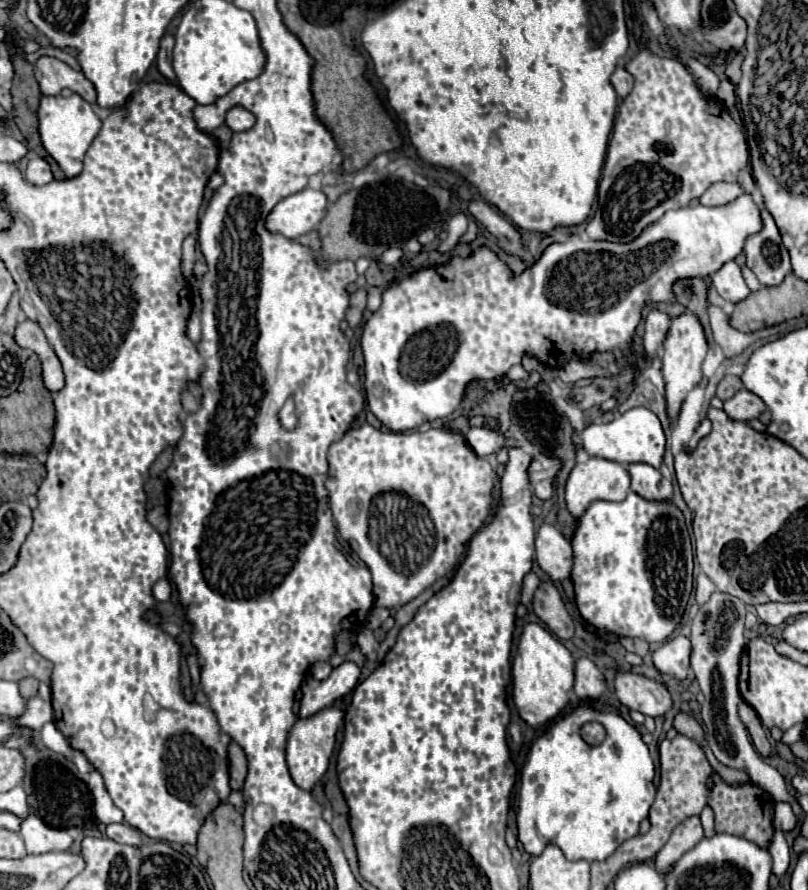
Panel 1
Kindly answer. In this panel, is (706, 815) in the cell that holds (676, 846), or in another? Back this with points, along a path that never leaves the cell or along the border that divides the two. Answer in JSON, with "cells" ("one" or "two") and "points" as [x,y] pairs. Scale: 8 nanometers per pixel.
{"cells":"two","points":[[700,816],[705,836]]}

